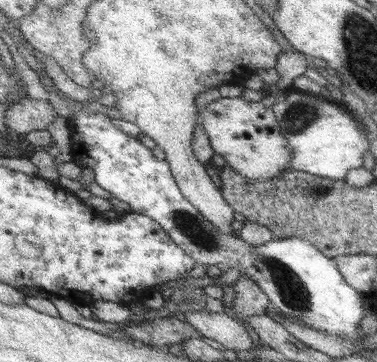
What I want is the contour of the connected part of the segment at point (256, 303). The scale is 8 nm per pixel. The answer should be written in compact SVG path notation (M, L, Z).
M242 277L234 285L235 298L232 311L244 322L244 326L255 336L255 330L247 322L247 316L257 314L266 315L267 308L272 306L269 296L262 290L256 281Z

